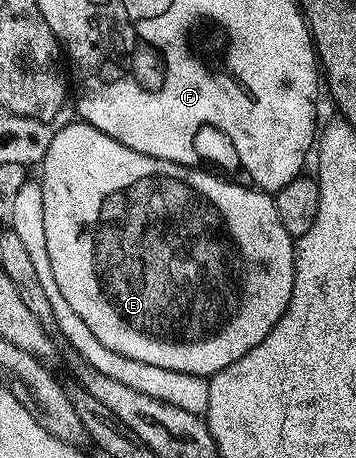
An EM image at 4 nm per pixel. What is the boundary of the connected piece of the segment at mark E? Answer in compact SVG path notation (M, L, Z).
M84 121L57 127L47 149L45 159L39 164L39 182L43 189L43 230L47 233L47 257L51 257L51 270L59 284L59 293L67 305L83 320L83 325L115 353L135 361L147 361L147 365L159 365L162 369L175 369L179 373L211 377L227 365L239 361L285 315L293 292L294 236L283 229L274 200L266 192L253 187L228 183L220 175L209 175L192 167L184 167L171 161L147 157L95 129Z

